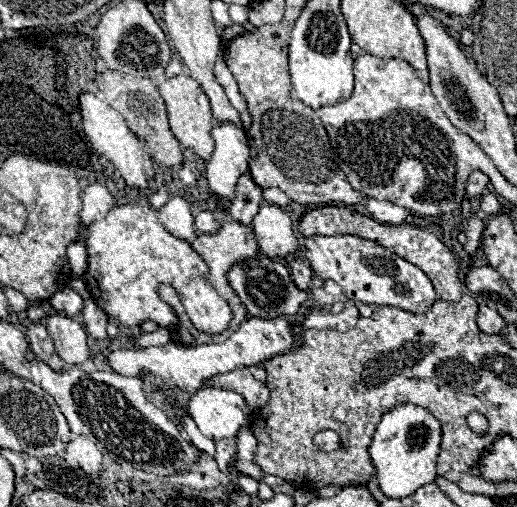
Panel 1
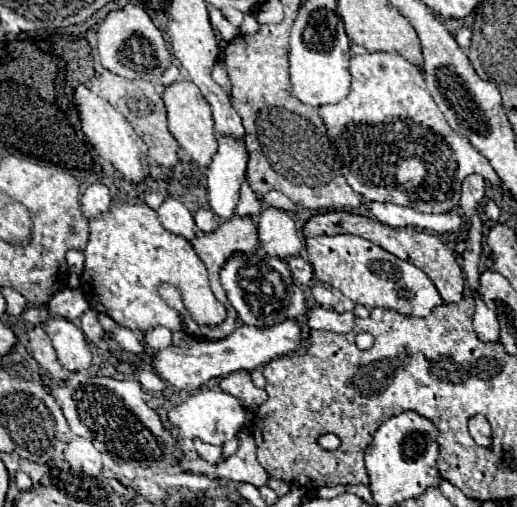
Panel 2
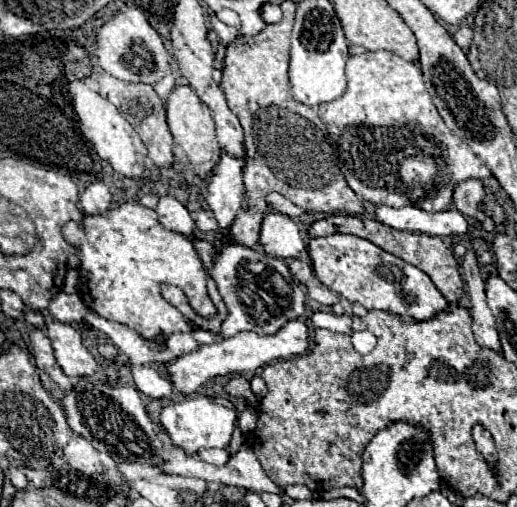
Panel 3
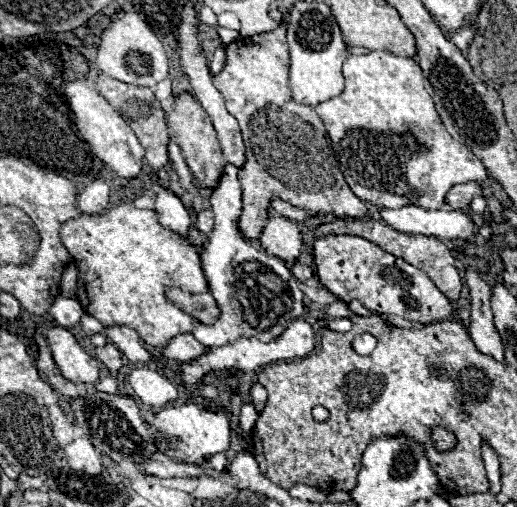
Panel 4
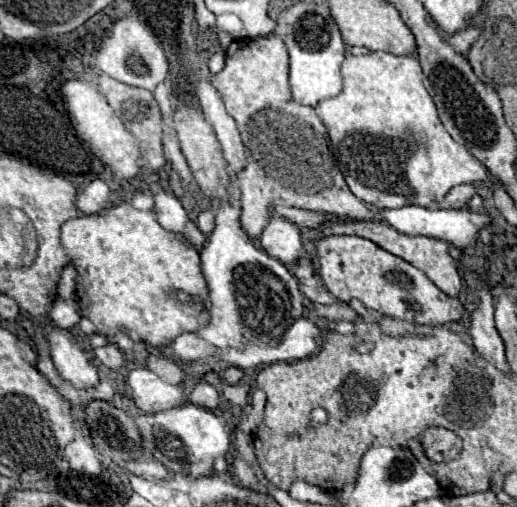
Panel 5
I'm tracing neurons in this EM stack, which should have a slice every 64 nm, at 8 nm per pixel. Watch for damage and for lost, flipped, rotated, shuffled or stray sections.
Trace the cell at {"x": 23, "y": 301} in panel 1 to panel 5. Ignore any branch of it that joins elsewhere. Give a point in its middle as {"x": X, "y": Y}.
{"x": 7, "y": 309}

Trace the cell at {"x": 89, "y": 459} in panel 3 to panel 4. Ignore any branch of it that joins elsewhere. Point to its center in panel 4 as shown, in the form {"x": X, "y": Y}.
{"x": 82, "y": 456}

